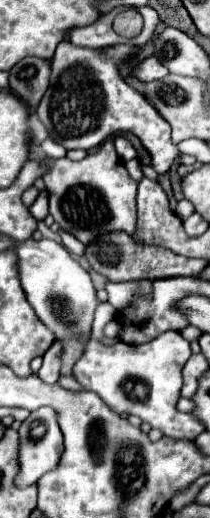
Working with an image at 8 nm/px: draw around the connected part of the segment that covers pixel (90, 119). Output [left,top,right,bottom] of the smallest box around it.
[37,42,179,174]

